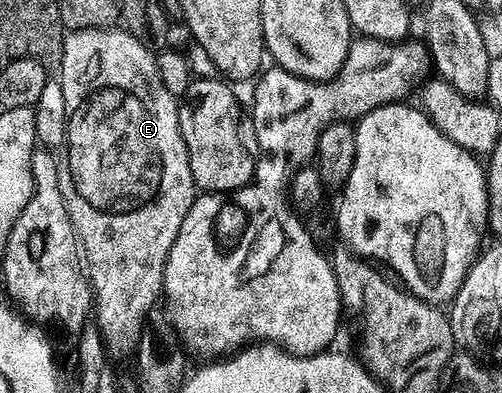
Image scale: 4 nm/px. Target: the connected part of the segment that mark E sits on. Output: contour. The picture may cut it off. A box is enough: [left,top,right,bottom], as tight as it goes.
[58,26,196,357]

